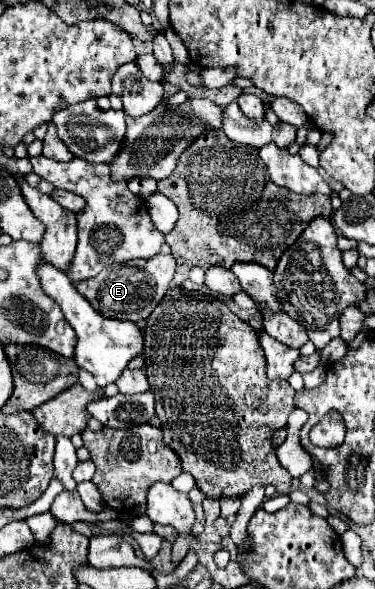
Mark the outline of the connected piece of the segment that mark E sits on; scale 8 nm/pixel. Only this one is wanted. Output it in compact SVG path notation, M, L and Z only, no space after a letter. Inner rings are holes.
M157 254L147 260L111 264L109 268L103 268L95 278L83 280L77 286L77 292L85 296L93 304L93 308L105 318L141 322L155 310L155 304L159 304L165 292L169 290L173 272L175 272L175 258L171 254Z

